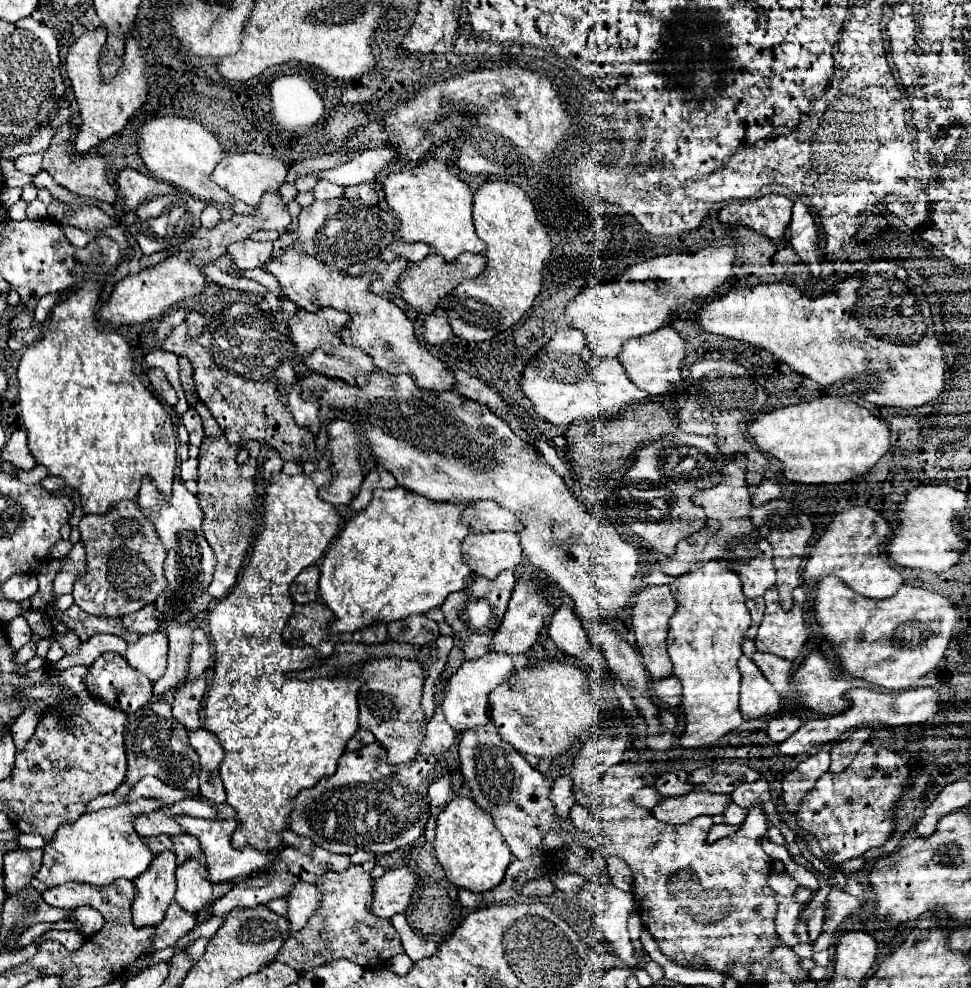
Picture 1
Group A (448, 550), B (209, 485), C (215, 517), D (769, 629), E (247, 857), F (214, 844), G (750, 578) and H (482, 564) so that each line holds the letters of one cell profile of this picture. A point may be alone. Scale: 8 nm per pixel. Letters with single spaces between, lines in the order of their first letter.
A
B C
D
E F
G
H

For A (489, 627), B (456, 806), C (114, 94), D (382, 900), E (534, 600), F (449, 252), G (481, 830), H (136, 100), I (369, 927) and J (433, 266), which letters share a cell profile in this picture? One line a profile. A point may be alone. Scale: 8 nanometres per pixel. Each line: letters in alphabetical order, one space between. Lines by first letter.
A
B G
C H
D
E
F
I
J

